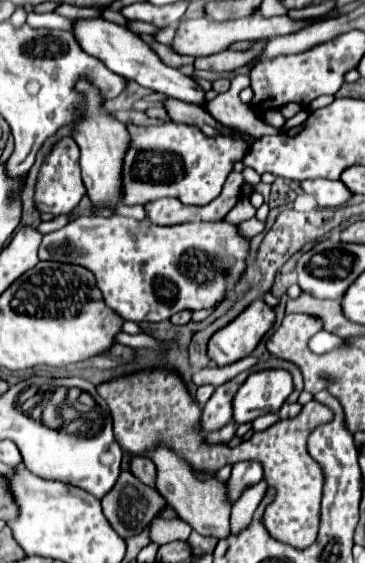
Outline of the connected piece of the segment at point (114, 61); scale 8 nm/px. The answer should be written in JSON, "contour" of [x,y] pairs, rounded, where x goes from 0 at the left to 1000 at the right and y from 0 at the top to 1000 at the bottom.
{"contour":[[[260,30],[260,34],[205,34],[200,37],[200,62],[205,62],[211,76],[222,80],[222,87],[233,94],[244,94],[249,101],[266,101],[293,123],[304,123],[310,130],[332,133],[337,140],[375,144],[381,151],[392,151],[403,158],[452,165],[458,172],[479,172],[479,176],[496,176],[507,183],[562,187],[556,158],[529,140],[507,137],[490,123],[458,119],[436,105],[436,98],[414,87],[414,80],[403,80],[381,62],[353,55],[348,48],[332,48],[321,41],[288,37],[277,30]]]}

